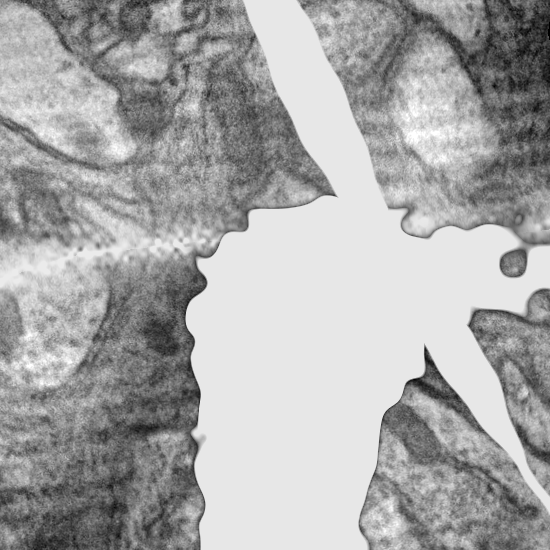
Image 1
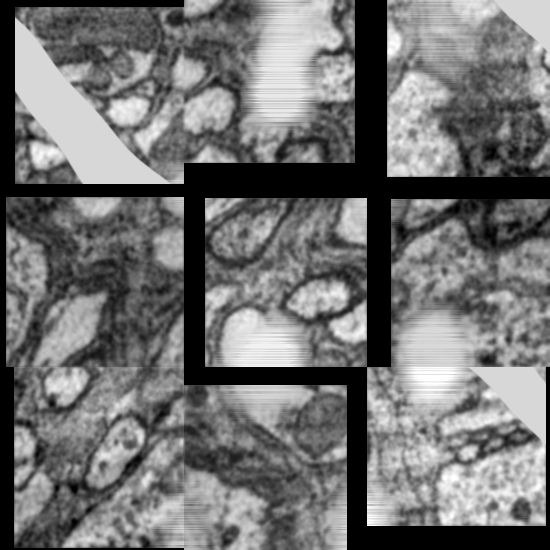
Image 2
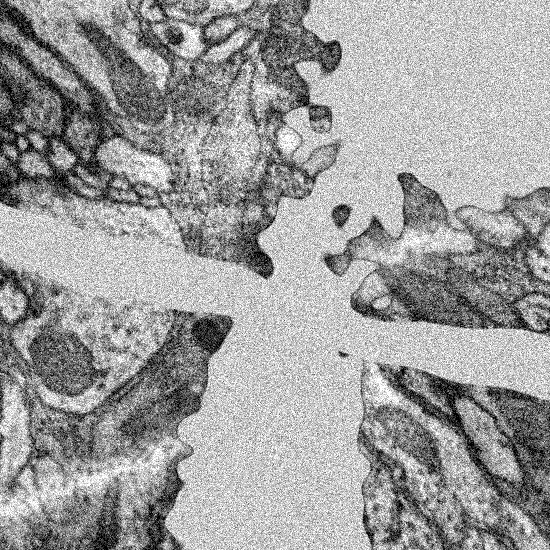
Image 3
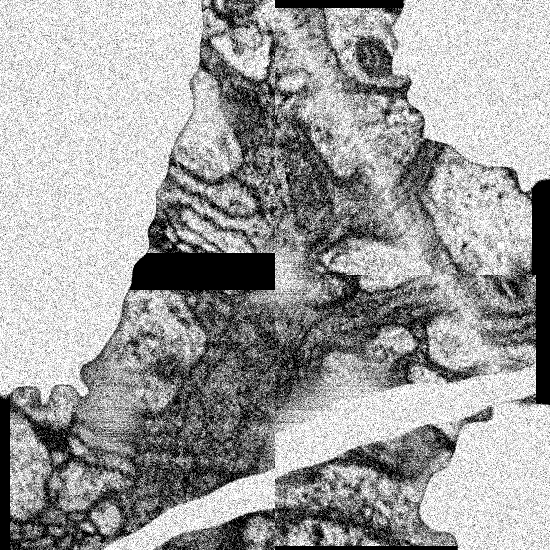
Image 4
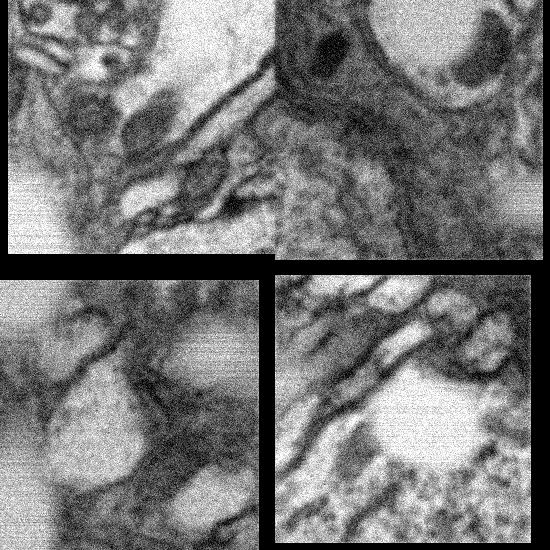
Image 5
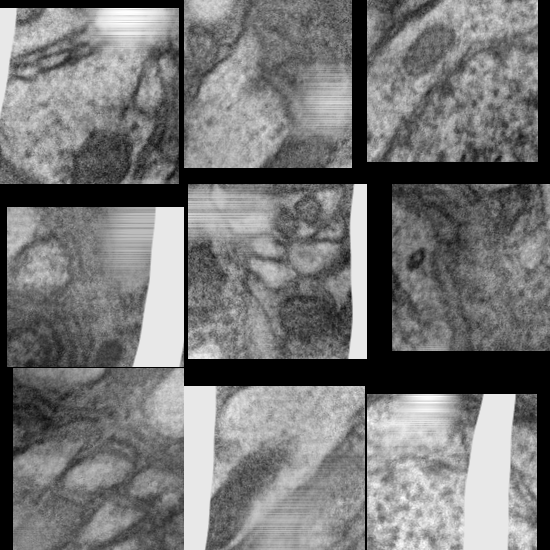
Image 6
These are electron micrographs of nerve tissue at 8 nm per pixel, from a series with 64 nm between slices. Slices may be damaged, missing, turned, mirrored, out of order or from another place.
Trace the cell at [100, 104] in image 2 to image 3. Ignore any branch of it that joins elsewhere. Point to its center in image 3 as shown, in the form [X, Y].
[221, 27]

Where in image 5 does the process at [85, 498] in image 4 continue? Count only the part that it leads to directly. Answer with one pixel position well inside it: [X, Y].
[522, 170]

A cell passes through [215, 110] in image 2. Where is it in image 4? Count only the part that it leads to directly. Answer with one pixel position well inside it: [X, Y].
[454, 349]

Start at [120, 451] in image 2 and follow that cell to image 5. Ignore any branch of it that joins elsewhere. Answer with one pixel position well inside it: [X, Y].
[289, 433]

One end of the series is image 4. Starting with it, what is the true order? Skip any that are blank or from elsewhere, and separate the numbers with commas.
4, 1, 5, 3, 6, 2

